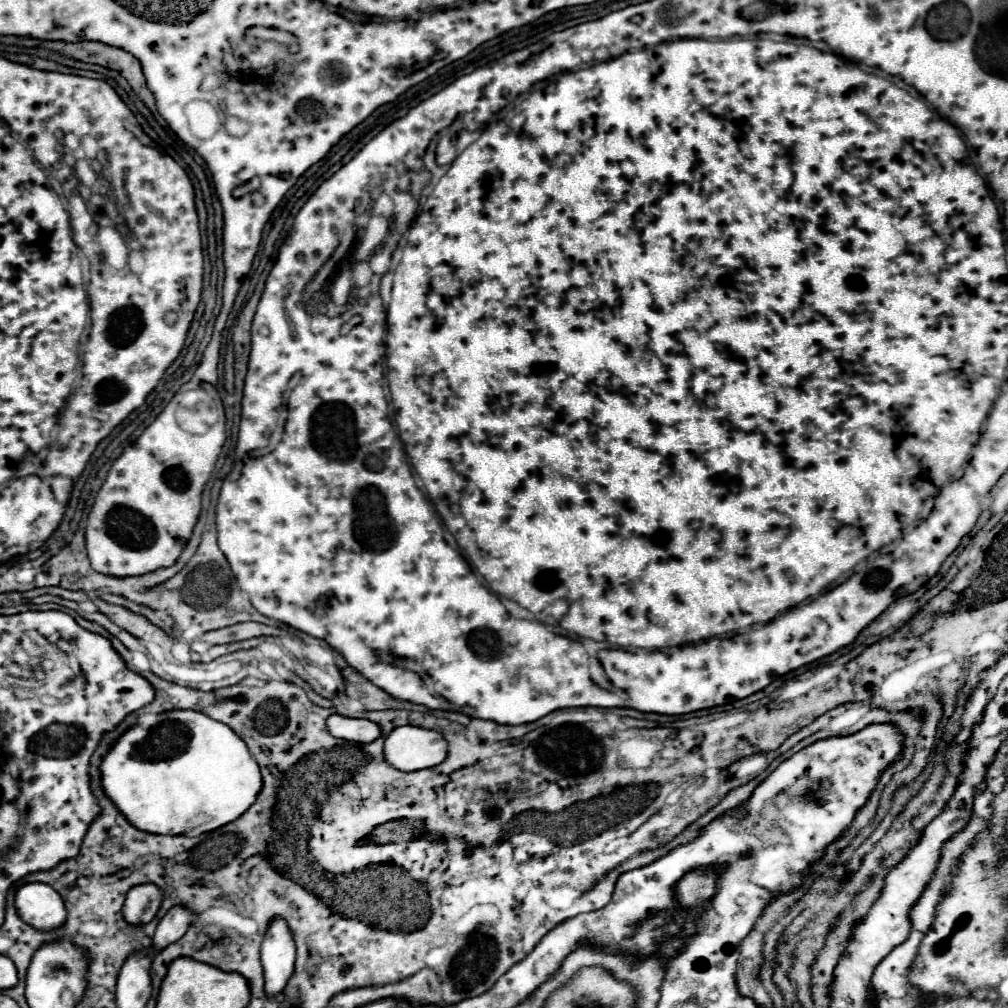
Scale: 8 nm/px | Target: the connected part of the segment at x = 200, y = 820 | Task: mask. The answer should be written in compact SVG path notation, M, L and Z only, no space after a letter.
M176 709L176 711L166 711L162 717L168 717L164 719L158 727L154 729L144 729L140 725L128 729L120 739L118 743L104 755L102 759L102 765L100 765L100 771L102 771L102 787L106 791L106 795L114 801L114 805L126 815L126 819L138 827L140 831L148 831L148 833L158 833L158 835L202 835L202 833L208 833L208 831L214 831L226 823L232 823L236 821L244 811L248 811L248 807L256 801L260 789L262 789L262 775L260 775L260 767L258 763L254 761L254 757L250 755L246 743L224 723L220 721L214 721L210 719L208 715L204 713L198 713L198 711L182 711L182 709Z

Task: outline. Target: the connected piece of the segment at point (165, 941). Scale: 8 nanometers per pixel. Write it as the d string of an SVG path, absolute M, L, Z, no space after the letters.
M172 907L162 919L160 925L152 937L152 947L148 949L148 955L156 955L158 951L166 949L168 945L176 943L178 939L182 939L182 935L188 931L192 923L192 913L186 907Z

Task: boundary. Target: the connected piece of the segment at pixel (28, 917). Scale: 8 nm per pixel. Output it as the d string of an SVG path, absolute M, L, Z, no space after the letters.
M26 883L16 893L16 909L24 923L38 931L58 929L66 923L62 897L46 883Z

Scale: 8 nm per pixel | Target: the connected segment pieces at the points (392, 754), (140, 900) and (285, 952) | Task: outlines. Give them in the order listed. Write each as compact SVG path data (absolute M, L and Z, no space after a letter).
M396 727L384 739L384 759L398 771L418 771L440 765L448 755L448 743L438 731L422 727Z
M154 883L136 885L126 895L122 915L130 925L144 925L156 917L160 903L162 903L162 891Z
M276 919L270 923L262 941L262 969L266 997L280 995L294 971L296 945L286 921Z

